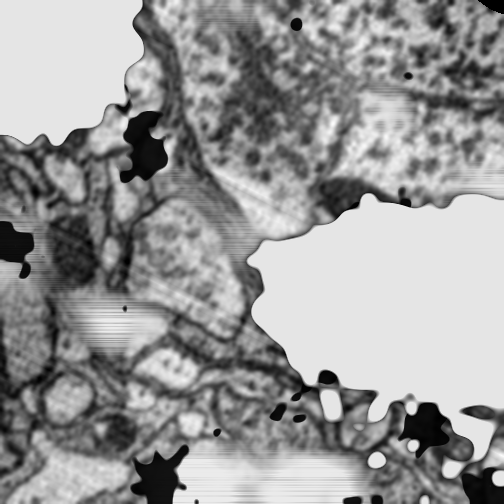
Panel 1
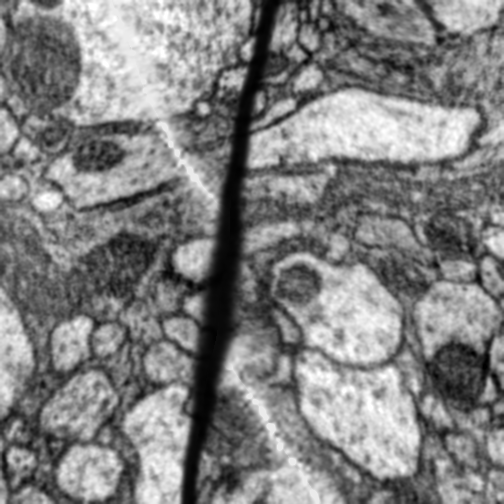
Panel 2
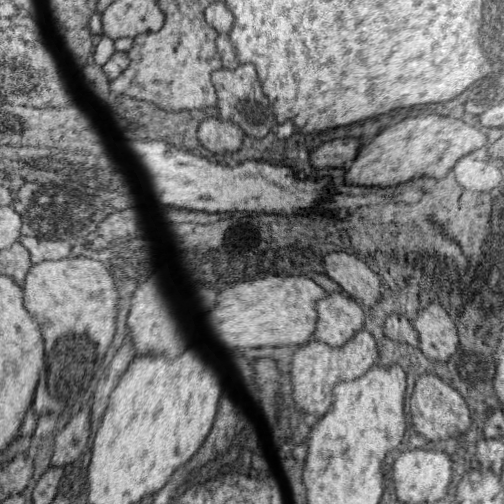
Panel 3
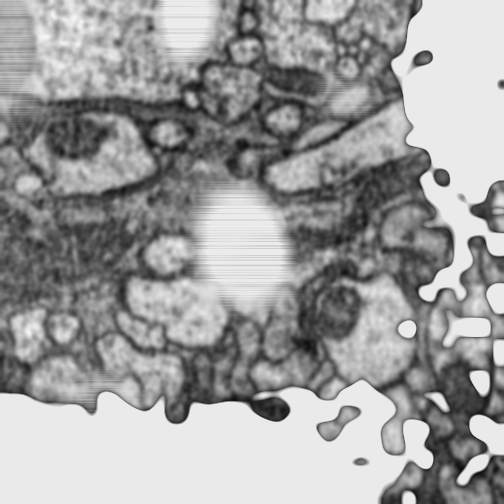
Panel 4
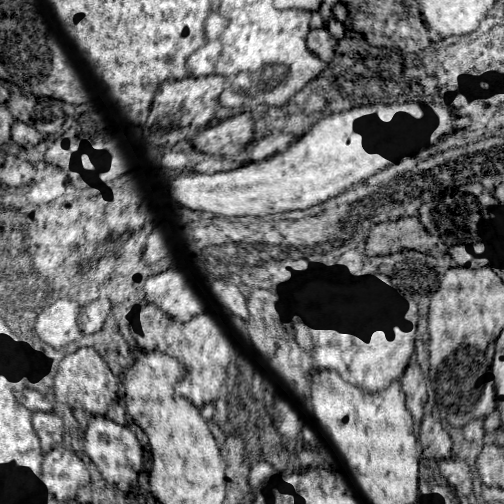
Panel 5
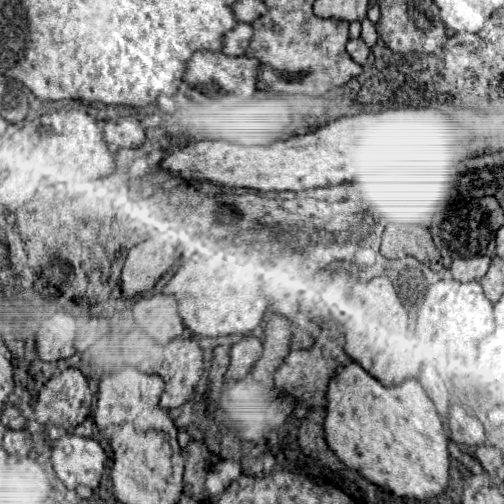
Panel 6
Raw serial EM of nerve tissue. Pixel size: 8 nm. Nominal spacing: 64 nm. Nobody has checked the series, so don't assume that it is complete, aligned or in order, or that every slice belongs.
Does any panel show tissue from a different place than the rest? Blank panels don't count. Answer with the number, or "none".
1

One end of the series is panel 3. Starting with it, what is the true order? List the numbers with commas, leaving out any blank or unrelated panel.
3, 6, 5, 2, 4

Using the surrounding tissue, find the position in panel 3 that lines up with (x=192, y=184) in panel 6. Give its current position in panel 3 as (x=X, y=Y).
(x=268, y=208)

